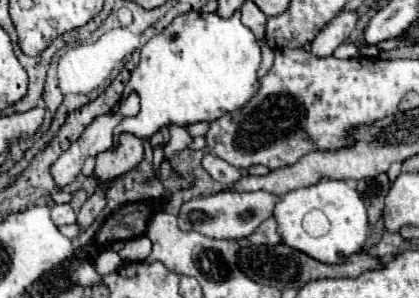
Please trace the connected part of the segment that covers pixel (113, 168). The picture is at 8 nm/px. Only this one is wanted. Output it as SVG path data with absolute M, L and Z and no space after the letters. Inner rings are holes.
M121 133L115 149L97 153L95 175L101 181L111 181L131 171L143 159L143 141L131 133Z

